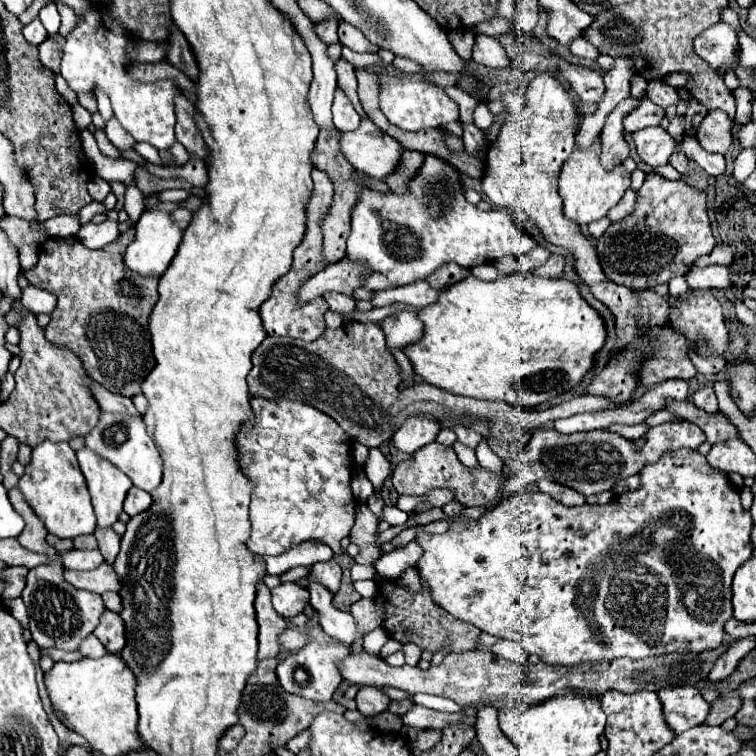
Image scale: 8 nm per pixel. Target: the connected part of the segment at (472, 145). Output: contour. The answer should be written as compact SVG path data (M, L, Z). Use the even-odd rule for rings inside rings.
M463 124L463 142L467 152L479 152L485 144L485 134L475 126L475 124Z

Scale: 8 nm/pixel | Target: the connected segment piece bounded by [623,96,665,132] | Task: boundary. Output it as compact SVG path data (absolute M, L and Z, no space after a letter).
M647 96L639 100L637 108L633 112L629 112L629 116L625 116L623 120L623 126L627 132L637 132L641 128L647 128L647 126L659 126L661 118L663 118L665 110L657 104L653 104Z

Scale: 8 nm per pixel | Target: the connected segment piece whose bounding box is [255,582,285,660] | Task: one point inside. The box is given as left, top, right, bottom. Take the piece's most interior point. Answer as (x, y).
(270, 623)

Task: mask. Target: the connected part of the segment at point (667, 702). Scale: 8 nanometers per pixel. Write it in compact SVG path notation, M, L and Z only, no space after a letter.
M695 686L661 688L657 696L663 704L665 722L675 734L703 724L709 716L709 706Z

